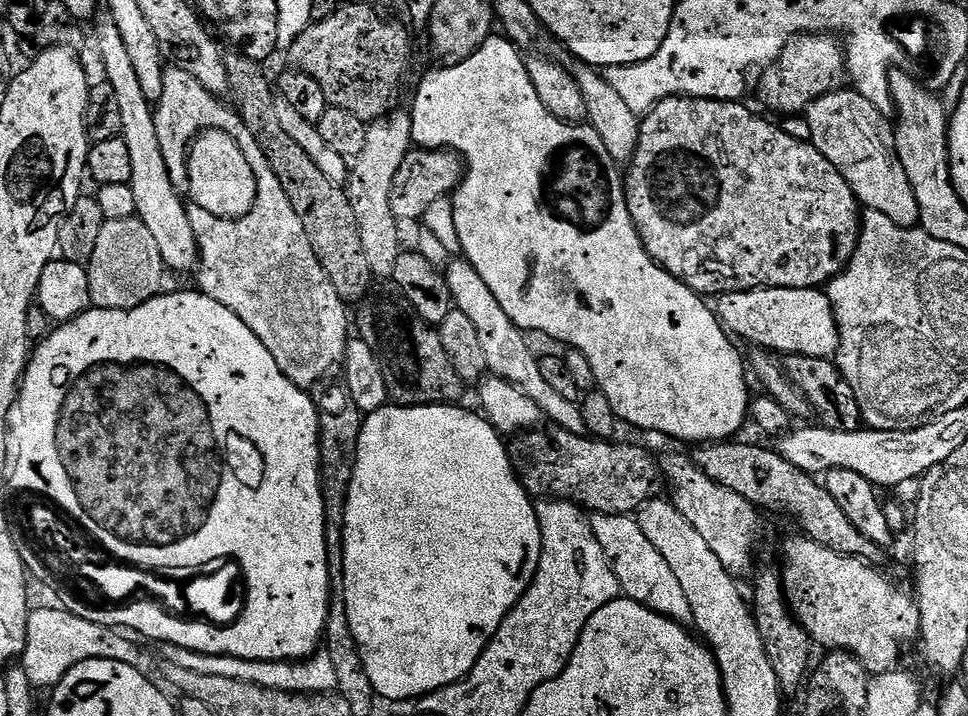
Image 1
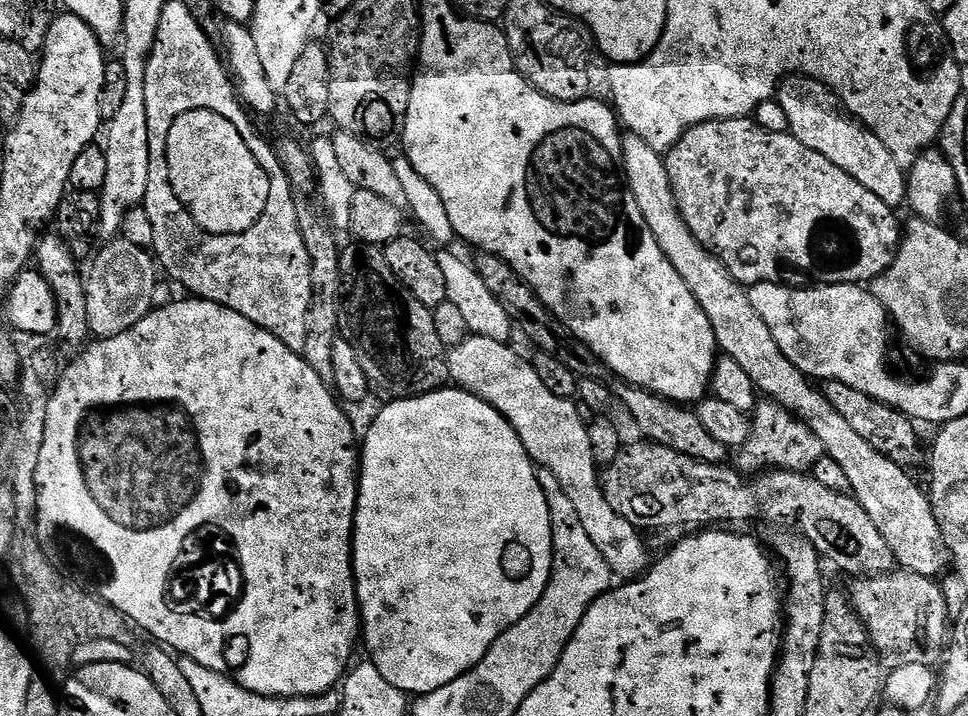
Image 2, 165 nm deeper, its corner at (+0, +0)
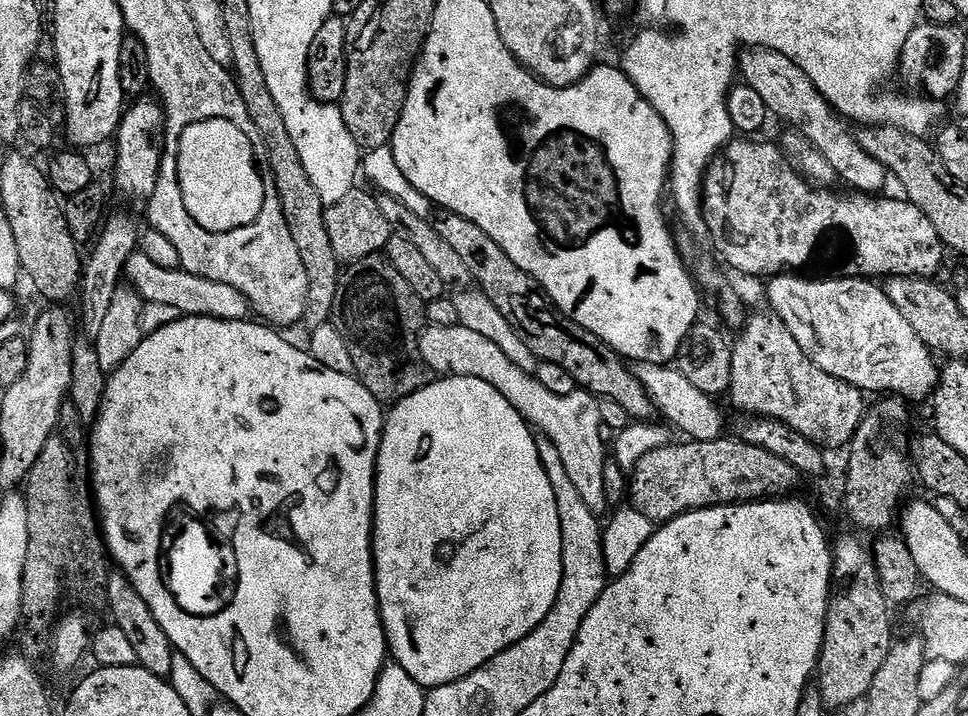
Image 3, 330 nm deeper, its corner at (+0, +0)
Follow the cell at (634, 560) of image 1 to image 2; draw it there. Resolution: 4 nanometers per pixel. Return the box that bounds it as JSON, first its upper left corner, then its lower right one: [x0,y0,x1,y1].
[448,335,650,582]

